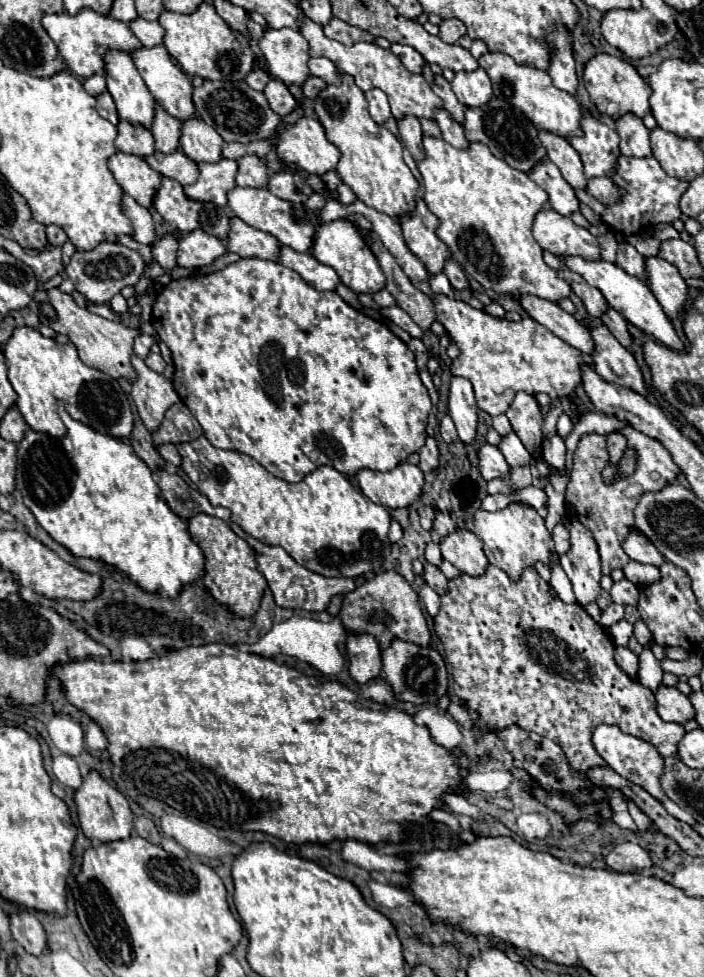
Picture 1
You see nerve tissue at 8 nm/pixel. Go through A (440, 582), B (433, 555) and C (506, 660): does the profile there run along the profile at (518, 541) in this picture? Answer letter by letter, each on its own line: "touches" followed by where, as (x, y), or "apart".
A: apart
B: apart
C: touches (507, 573)

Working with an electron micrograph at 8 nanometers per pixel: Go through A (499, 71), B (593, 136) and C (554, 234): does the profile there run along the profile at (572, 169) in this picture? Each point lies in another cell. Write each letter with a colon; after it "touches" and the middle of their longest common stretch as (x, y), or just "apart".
A: touches (554, 133)
B: touches (579, 157)
C: apart

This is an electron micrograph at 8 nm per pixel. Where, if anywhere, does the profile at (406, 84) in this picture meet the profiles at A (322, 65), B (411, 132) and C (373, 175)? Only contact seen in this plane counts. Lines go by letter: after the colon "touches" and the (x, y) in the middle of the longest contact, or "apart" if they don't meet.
A: touches (329, 59)
B: touches (408, 115)
C: touches (353, 80)

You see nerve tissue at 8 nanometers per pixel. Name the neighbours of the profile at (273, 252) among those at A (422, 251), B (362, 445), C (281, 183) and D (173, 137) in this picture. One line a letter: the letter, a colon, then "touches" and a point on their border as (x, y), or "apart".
A: apart
B: touches (260, 258)
C: apart
D: apart

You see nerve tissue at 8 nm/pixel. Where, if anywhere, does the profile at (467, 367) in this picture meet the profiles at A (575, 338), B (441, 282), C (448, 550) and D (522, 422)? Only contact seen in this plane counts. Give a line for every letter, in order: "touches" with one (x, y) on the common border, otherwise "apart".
A: touches (557, 335)
B: touches (440, 293)
C: apart
D: touches (515, 396)

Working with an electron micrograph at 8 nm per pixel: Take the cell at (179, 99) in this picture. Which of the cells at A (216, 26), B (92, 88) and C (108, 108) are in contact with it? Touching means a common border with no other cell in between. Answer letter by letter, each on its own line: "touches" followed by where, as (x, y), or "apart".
A: touches (175, 62)
B: apart
C: apart

